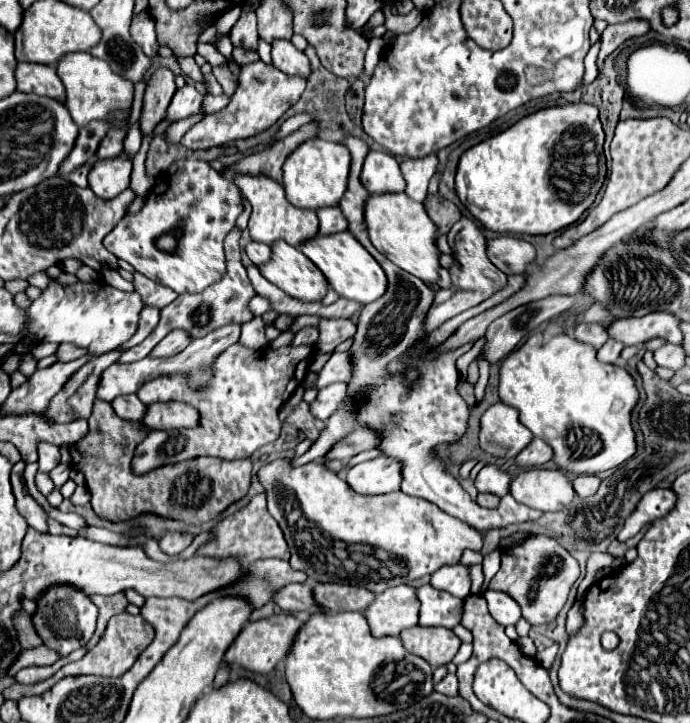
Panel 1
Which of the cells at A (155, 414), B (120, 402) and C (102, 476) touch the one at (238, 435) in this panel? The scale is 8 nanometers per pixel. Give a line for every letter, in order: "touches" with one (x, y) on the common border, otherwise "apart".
A: touches (177, 427)
B: touches (140, 400)
C: touches (200, 456)

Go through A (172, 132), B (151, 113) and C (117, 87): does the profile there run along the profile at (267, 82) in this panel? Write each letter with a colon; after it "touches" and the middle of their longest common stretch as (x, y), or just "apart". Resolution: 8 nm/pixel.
A: touches (190, 128)
B: apart
C: apart

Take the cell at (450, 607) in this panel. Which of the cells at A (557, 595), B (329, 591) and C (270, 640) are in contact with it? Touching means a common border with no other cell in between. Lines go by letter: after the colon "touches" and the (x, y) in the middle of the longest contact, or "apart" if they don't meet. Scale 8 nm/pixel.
A: apart
B: apart
C: apart

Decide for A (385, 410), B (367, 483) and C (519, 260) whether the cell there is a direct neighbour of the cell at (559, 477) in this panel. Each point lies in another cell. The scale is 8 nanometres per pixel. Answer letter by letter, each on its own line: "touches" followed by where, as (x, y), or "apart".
A: touches (526, 504)
B: apart
C: apart

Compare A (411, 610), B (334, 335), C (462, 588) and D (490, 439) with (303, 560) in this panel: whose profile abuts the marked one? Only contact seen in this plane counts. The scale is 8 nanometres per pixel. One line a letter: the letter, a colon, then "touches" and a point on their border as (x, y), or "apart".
A: touches (389, 587)
B: apart
C: touches (445, 565)
D: apart

